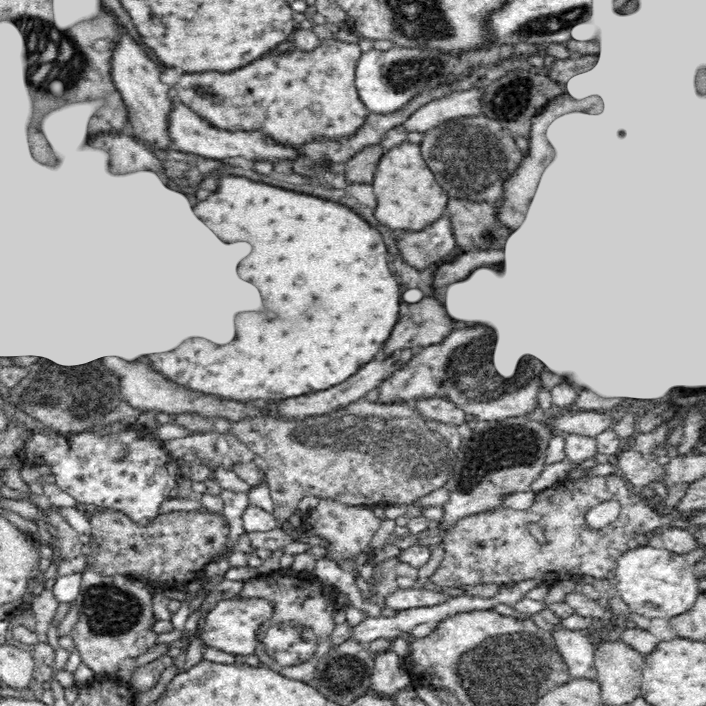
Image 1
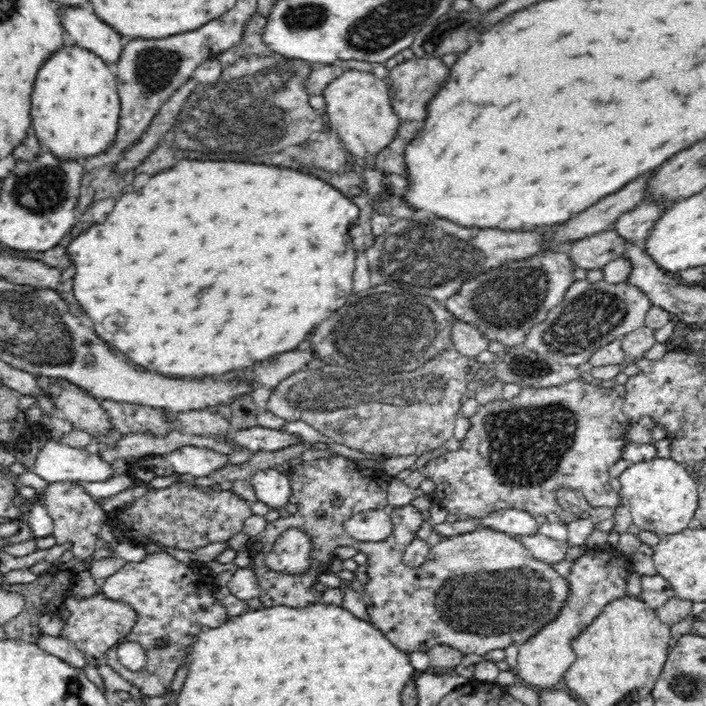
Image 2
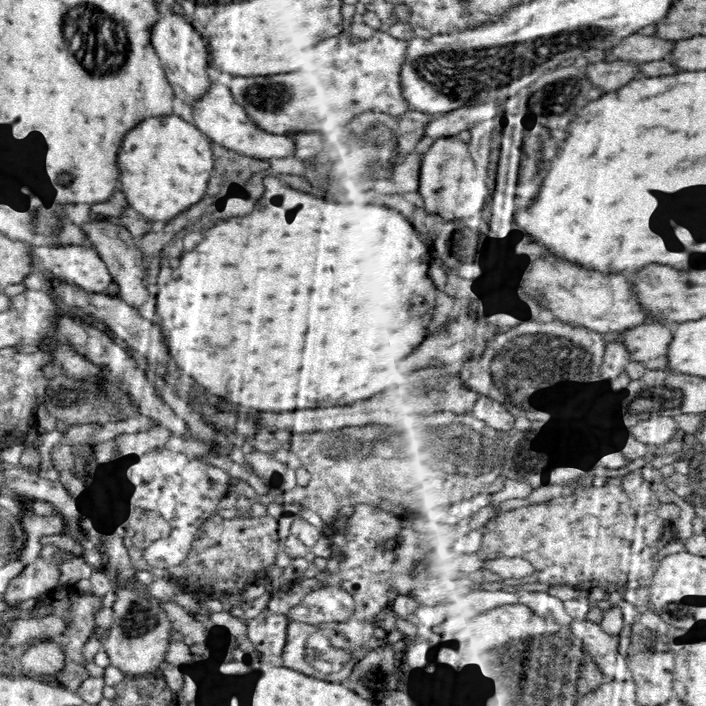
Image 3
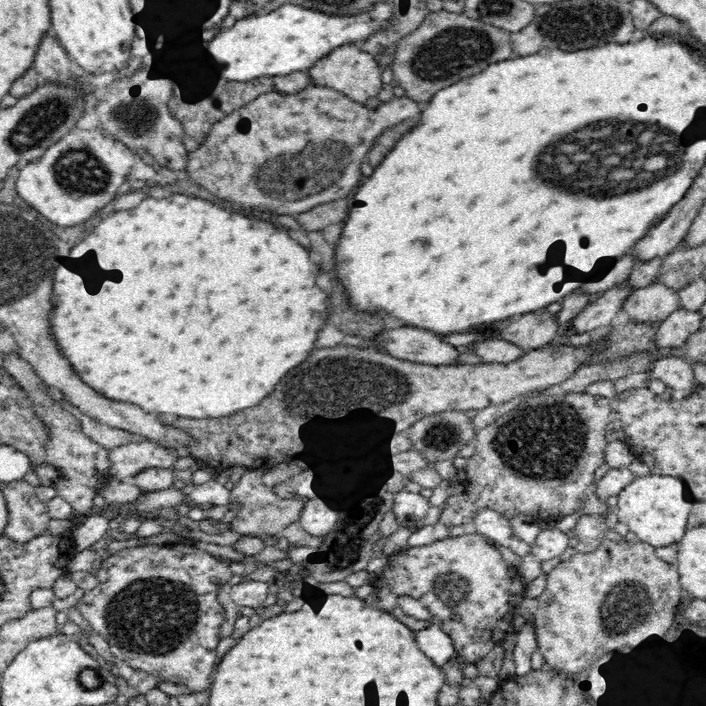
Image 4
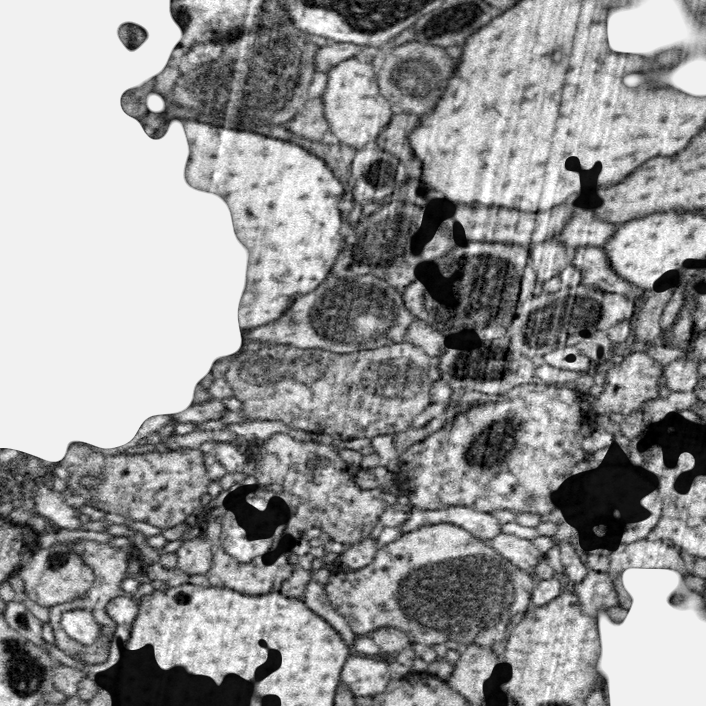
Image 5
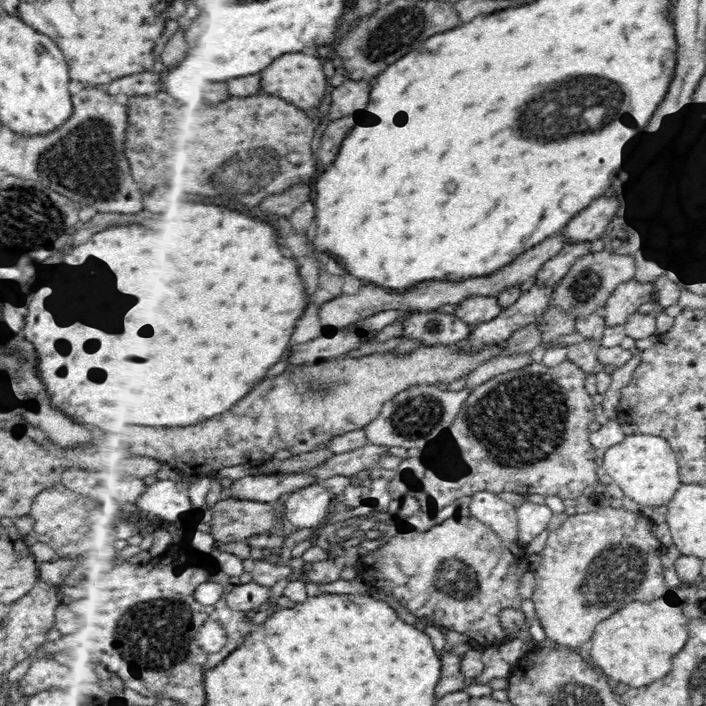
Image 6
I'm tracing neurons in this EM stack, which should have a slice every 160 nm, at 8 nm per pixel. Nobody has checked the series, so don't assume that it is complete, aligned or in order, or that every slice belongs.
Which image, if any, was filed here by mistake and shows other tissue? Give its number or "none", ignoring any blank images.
none

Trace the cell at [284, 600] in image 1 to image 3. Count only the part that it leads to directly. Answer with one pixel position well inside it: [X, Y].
[374, 573]

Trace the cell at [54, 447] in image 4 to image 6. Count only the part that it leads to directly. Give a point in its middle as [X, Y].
[63, 520]

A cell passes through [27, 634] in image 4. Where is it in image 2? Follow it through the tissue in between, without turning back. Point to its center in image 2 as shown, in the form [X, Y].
[95, 624]

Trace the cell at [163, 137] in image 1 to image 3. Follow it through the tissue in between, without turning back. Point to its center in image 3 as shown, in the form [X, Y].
[185, 57]

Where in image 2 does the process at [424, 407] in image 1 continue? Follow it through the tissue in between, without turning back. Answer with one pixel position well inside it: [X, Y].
[466, 339]

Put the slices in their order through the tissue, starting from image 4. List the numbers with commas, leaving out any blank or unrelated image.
4, 6, 2, 5, 3, 1

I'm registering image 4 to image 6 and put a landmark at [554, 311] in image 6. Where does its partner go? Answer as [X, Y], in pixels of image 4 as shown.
[592, 350]

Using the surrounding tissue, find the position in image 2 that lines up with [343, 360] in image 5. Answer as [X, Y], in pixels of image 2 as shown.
[379, 380]

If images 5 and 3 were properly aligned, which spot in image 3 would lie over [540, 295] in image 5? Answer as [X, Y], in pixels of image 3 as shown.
[615, 373]

